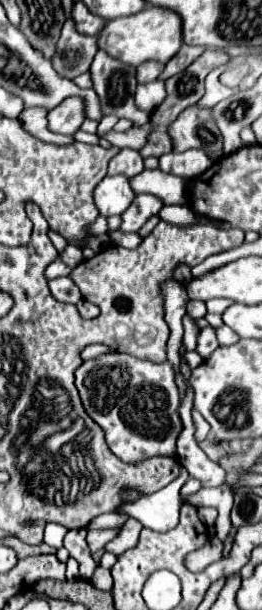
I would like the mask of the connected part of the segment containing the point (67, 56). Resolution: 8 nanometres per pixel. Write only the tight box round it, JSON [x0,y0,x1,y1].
[52,18,98,80]

